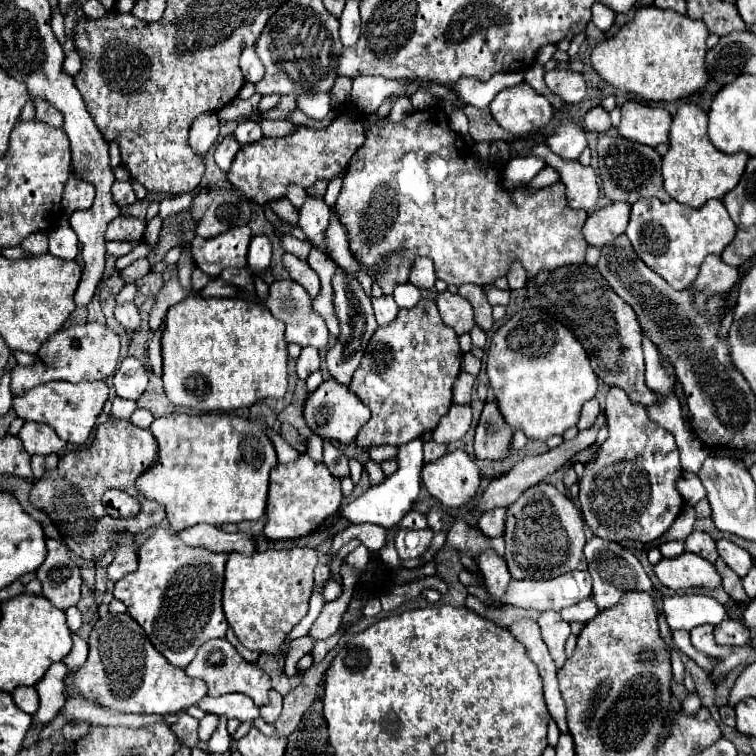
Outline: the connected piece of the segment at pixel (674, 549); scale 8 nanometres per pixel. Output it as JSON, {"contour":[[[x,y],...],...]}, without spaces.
{"contour":[[[673,540],[673,542],[665,542],[665,544],[661,544],[659,550],[661,550],[663,558],[677,558],[679,554],[683,554],[685,548],[683,548],[683,542]]]}

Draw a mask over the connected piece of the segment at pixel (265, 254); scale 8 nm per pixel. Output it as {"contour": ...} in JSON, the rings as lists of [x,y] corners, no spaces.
{"contour":[[[255,236],[249,244],[249,254],[247,254],[249,270],[259,274],[267,270],[269,262],[271,262],[271,242],[265,236]]]}

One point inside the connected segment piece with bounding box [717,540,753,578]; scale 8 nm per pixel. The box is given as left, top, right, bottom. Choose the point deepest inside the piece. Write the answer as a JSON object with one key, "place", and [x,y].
{"place":[740,560]}

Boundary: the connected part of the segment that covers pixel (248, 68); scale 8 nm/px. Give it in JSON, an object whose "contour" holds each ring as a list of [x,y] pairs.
{"contour":[[[247,46],[241,54],[241,72],[247,82],[259,82],[263,74],[263,64],[253,46]]]}

